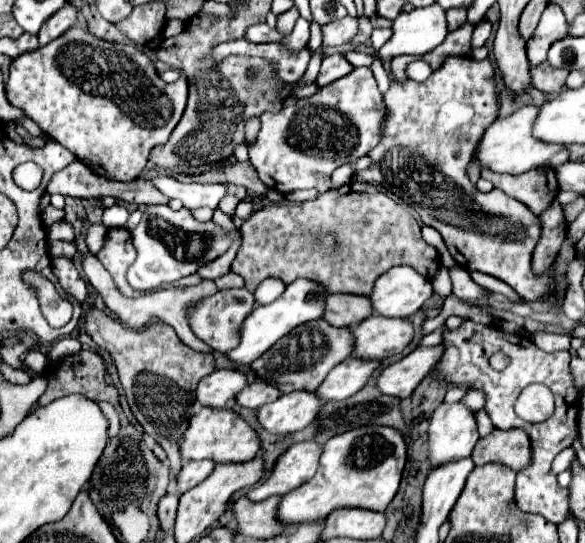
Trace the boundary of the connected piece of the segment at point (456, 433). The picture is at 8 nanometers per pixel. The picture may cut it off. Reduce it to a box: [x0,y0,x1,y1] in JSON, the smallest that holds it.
[429,402,479,466]

